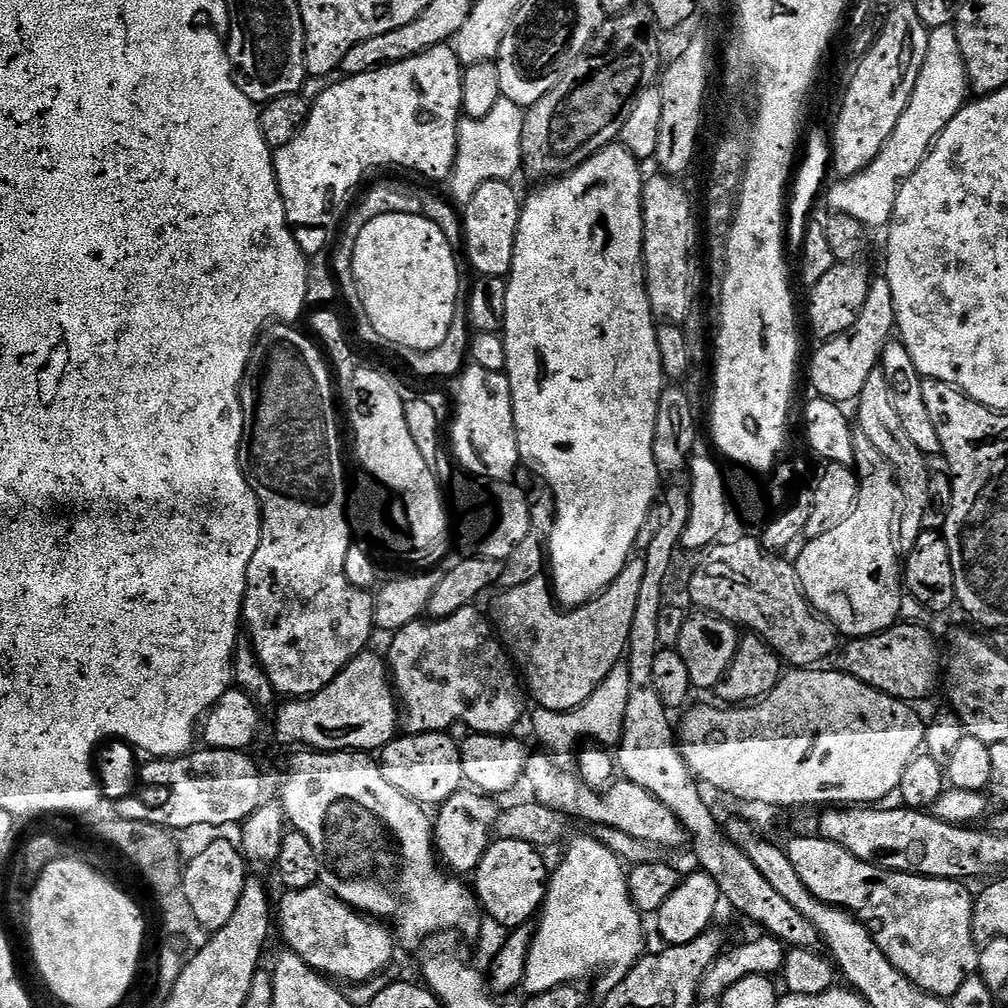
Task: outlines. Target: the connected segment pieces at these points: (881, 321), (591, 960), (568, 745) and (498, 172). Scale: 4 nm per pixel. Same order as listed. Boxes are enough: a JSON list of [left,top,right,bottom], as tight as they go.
[[812,278,896,405],[522,835,646,994],[530,666,630,757],[450,98,525,205]]

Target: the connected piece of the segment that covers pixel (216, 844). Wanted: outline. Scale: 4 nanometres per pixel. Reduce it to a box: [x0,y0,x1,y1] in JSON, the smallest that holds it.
[183,840,250,933]

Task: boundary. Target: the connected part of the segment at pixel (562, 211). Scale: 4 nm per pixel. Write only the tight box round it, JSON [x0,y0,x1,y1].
[502,142,666,610]

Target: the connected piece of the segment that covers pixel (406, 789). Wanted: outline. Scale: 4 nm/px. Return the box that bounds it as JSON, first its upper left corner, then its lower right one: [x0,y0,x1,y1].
[378,732,466,804]

